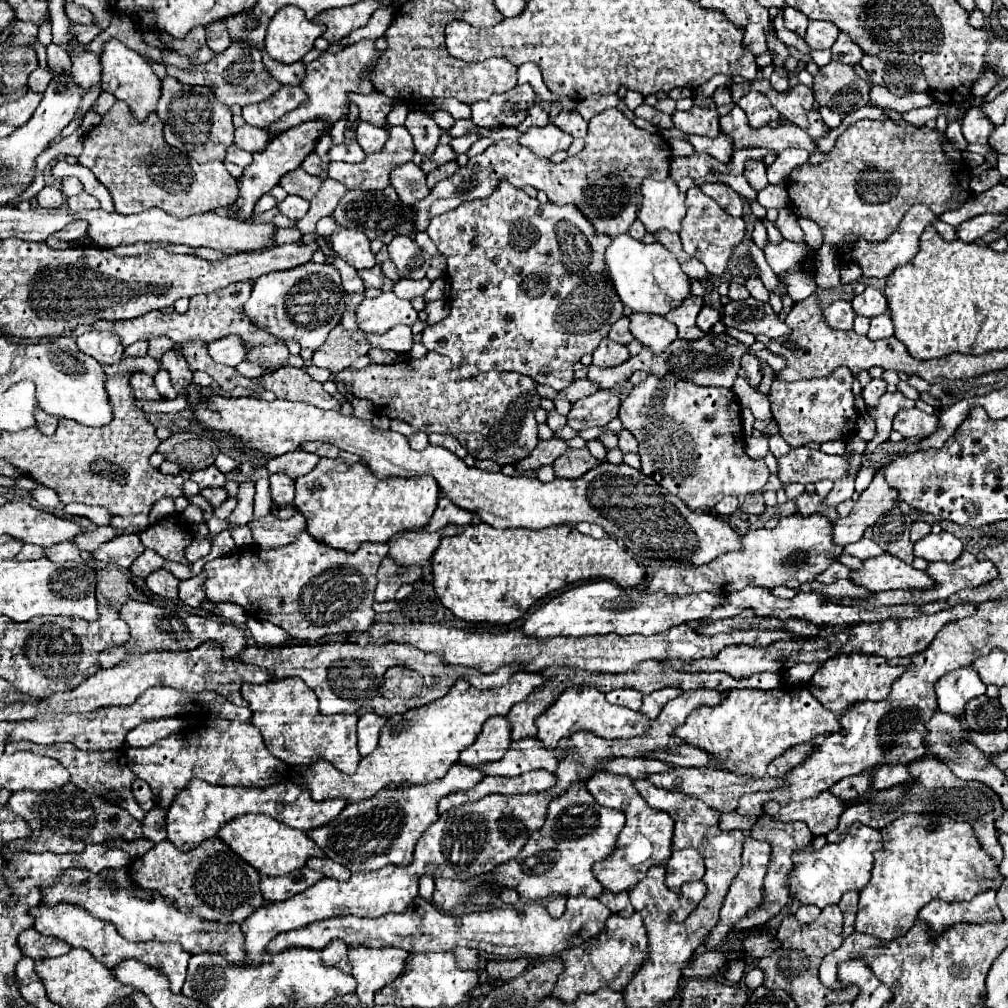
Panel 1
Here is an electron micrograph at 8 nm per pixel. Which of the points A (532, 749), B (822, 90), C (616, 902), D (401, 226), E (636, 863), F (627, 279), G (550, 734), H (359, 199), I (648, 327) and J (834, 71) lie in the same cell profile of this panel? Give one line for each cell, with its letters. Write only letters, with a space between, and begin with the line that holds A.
A
B J
C
D H
E
F
G
I

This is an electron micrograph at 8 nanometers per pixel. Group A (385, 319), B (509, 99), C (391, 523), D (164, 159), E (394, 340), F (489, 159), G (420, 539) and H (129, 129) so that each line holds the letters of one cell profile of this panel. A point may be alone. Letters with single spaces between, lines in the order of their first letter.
A
B
C
D H
E
F
G

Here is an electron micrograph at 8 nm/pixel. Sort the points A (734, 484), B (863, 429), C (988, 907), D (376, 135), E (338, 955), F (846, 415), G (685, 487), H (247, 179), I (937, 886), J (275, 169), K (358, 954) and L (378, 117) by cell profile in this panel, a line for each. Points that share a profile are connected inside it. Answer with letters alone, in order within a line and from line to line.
A G
B
C
D
E
F
H J
I
K
L

